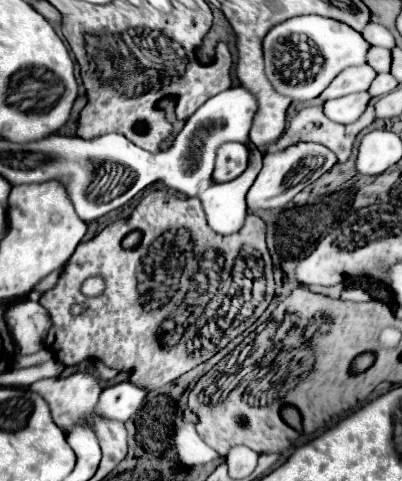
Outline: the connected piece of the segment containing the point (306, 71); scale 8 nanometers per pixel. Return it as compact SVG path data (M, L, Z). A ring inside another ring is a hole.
M300 16L290 18L270 30L264 36L264 60L266 76L276 88L276 92L292 100L312 100L318 98L344 68L366 64L366 54L370 44L360 32L344 22L322 18L322 16Z

